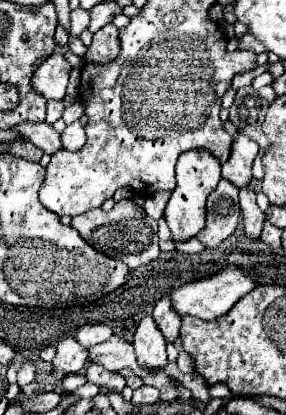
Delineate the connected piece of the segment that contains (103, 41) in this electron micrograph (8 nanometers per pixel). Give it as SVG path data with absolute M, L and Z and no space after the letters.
M107 25L93 35L93 43L85 53L87 63L111 63L119 55L119 31L115 25Z

